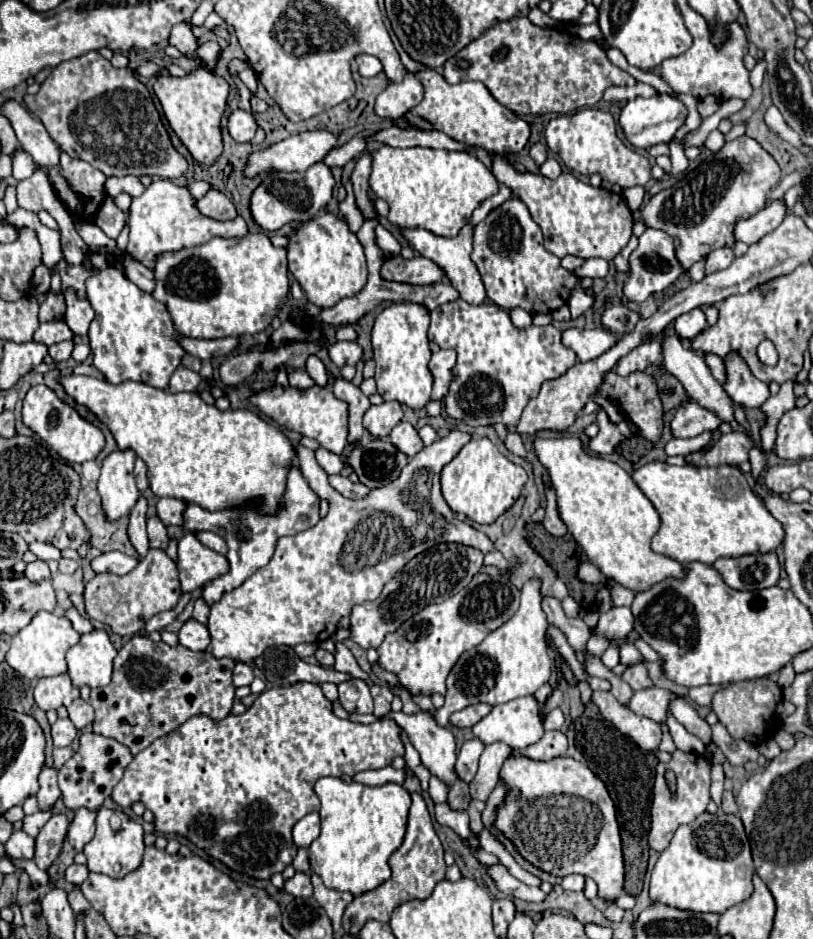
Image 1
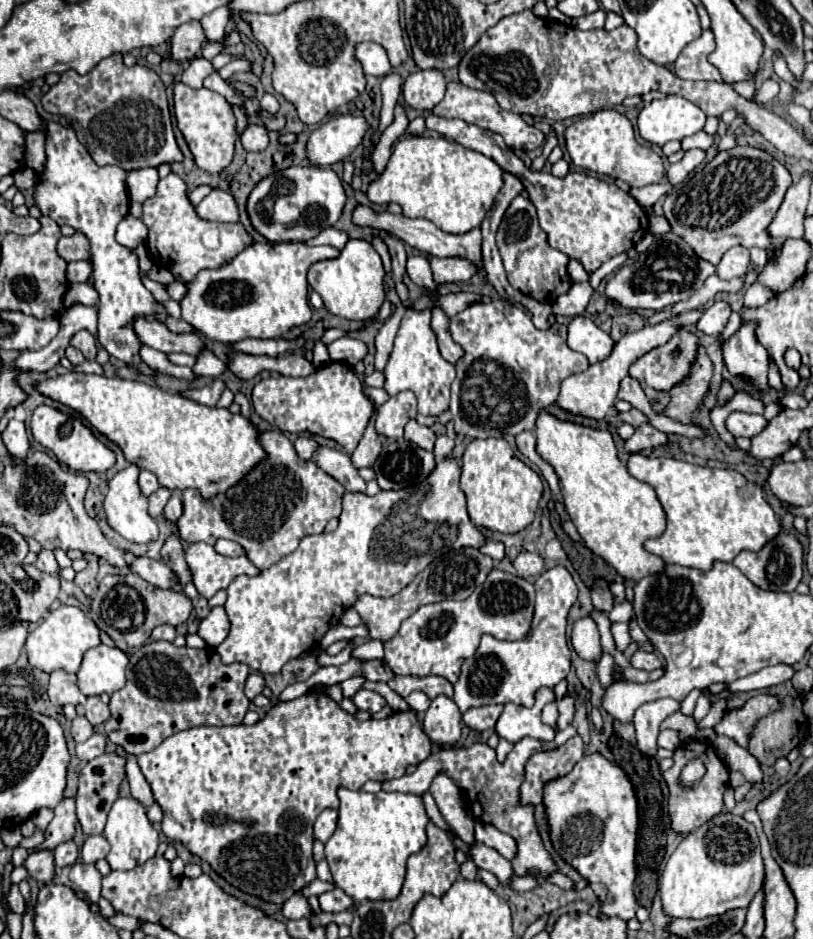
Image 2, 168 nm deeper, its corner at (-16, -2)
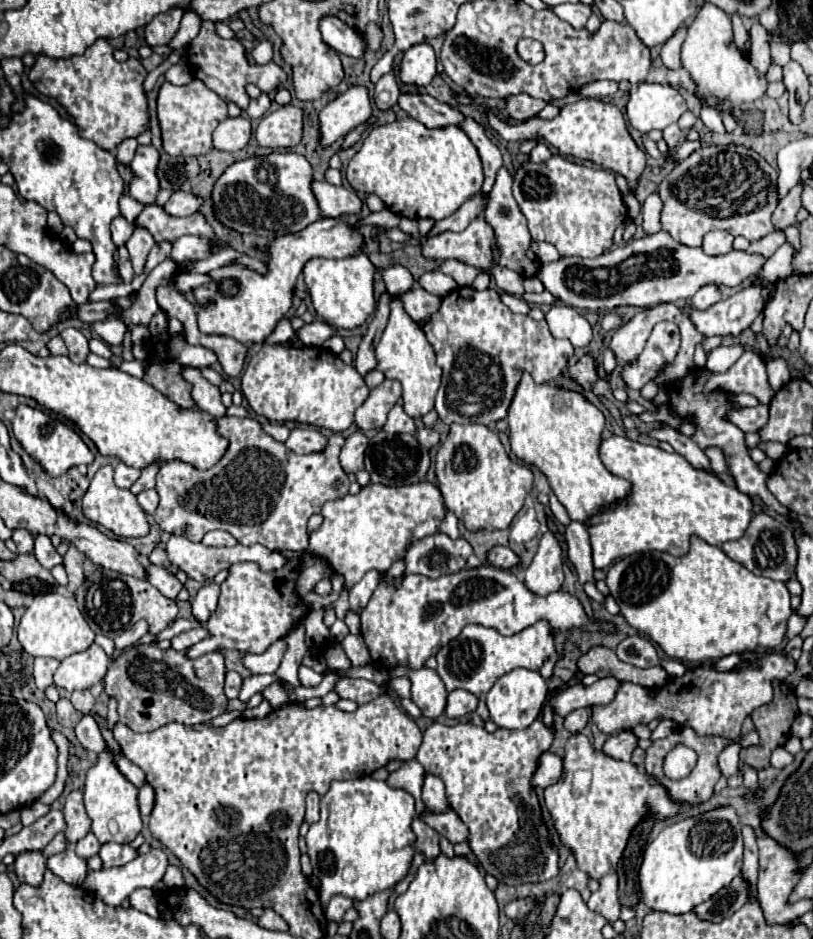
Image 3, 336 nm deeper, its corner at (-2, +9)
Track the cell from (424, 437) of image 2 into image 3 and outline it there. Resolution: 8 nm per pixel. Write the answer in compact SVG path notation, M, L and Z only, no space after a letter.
M394 405L392 411L388 413L388 421L384 425L384 431L388 431L388 433L410 433L410 435L414 435L416 433L414 419L402 409L402 405Z

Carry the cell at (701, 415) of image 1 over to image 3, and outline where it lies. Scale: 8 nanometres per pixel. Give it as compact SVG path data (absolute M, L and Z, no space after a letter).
M756 405L756 407L738 407L728 411L728 419L740 427L744 433L758 433L768 419L768 405Z

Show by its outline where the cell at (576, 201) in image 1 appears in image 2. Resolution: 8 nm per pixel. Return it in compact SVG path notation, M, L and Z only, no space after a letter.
M430 114L426 118L428 130L434 130L464 148L482 152L492 158L504 172L514 174L524 184L528 198L538 210L540 226L548 234L548 242L552 248L564 252L568 258L582 262L586 272L598 270L606 260L616 254L632 250L640 238L648 232L648 214L646 210L624 190L620 190L612 182L604 182L586 172L570 172L564 178L556 178L542 170L528 168L502 140L500 134L478 128L464 120L446 120Z

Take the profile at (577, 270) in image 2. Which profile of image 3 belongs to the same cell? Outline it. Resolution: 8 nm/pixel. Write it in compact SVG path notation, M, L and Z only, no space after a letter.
M532 241L530 249L536 253L536 257L538 257L542 263L550 263L550 261L558 261L558 259L560 259L560 253L558 253L556 247L550 245L550 243L544 243L544 241Z

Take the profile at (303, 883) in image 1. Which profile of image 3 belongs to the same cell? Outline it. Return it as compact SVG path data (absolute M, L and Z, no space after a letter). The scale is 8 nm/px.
M342 895L332 897L332 901L330 901L330 903L328 903L328 907L326 907L326 917L328 917L328 921L342 923L344 913L346 913L352 905L354 905L354 901L352 901L352 899L348 899L348 897L342 897Z

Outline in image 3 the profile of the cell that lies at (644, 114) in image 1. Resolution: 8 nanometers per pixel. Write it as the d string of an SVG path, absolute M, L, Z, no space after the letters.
M642 83L628 101L630 125L642 133L666 129L686 111L686 101L678 89L660 83Z

